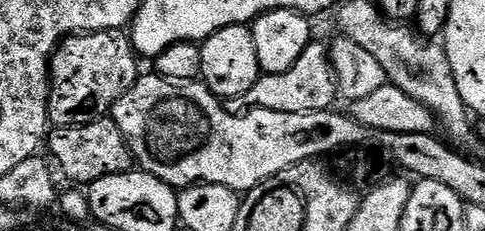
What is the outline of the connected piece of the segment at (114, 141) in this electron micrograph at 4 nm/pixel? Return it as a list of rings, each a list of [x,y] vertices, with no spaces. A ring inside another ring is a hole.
[[[110,117],[99,118],[84,126],[69,126],[59,128],[50,135],[51,154],[49,158],[57,167],[58,173],[71,181],[71,184],[90,184],[101,180],[105,176],[114,174],[125,174],[132,169],[133,159],[127,141],[121,136],[121,128],[112,122]],[[55,134],[55,135],[54,135]],[[55,162],[56,163],[55,163]]]

